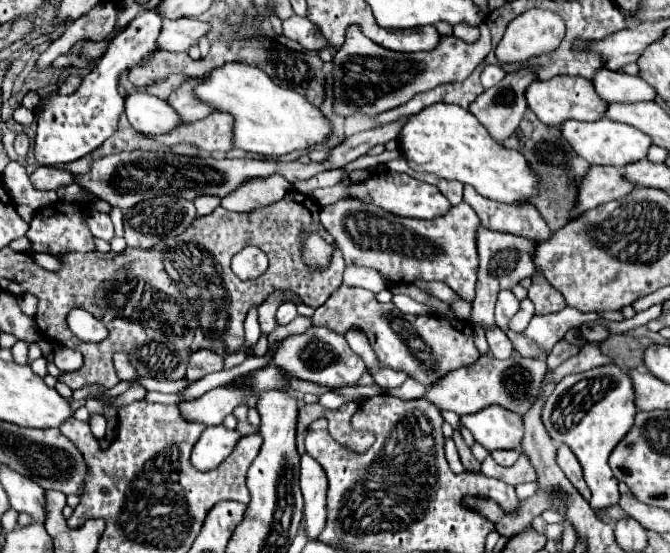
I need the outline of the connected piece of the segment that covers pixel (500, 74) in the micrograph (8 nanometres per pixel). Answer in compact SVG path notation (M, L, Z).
M487 65L487 67L483 69L483 73L481 73L481 83L483 83L485 89L489 89L489 87L497 85L505 75L507 75L507 73L503 71L503 67L499 67L499 65Z

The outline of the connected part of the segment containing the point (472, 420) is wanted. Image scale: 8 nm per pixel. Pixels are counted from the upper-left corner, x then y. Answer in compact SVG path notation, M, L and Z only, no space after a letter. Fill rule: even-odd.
M487 407L477 415L463 415L463 425L471 431L477 443L487 451L515 449L521 451L523 419L517 413L503 411L503 407Z

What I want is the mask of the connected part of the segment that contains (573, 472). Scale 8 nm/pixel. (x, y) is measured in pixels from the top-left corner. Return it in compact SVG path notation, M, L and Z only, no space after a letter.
M559 445L557 447L557 465L561 467L561 471L567 475L567 479L573 483L573 487L583 495L585 501L591 499L591 491L581 475L581 465L577 461L577 457L573 455L573 451L569 451L569 447Z

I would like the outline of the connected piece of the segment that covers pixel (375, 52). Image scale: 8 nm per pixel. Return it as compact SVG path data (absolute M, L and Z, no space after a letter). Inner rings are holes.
M481 25L481 37L477 43L465 43L457 37L441 37L437 51L429 53L395 53L385 47L377 47L371 39L367 39L359 27L349 27L347 41L341 51L335 53L333 59L333 77L335 77L335 113L339 115L355 115L367 113L377 115L399 105L405 105L411 97L421 91L433 89L437 85L463 81L473 69L489 55L491 51L491 35L487 25Z

